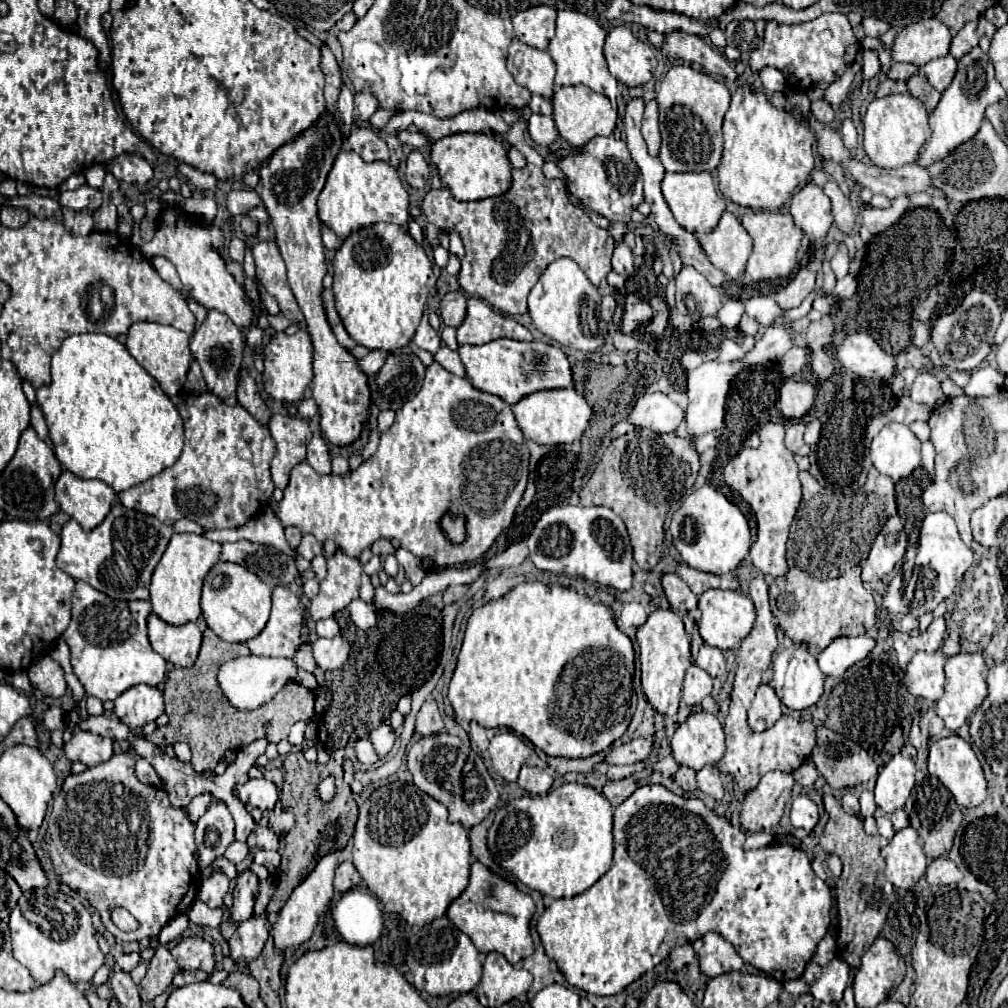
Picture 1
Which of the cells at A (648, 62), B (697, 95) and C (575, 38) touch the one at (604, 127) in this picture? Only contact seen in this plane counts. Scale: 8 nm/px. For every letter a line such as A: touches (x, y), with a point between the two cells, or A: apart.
A: apart
B: apart
C: touches (592, 90)

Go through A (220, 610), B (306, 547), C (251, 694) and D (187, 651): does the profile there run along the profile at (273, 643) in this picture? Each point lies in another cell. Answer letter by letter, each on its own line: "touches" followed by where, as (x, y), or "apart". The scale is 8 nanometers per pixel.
A: touches (267, 619)
B: apart
C: touches (271, 656)
D: apart

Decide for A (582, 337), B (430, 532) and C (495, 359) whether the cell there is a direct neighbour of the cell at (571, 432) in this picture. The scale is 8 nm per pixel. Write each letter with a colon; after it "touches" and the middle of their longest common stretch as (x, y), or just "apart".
A: apart
B: touches (517, 423)
C: touches (541, 390)

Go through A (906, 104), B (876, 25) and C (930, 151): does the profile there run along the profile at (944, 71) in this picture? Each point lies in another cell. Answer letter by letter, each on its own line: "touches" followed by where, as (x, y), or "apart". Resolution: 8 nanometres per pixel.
A: apart
B: apart
C: touches (953, 77)

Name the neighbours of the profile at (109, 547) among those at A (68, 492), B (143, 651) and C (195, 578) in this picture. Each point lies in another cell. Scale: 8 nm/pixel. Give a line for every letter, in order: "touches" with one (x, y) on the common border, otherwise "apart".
A: touches (97, 525)
B: touches (107, 594)
C: touches (157, 564)

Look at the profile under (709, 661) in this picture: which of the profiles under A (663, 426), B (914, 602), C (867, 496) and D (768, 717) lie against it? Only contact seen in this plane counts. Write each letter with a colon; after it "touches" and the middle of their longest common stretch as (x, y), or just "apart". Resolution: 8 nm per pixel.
A: apart
B: apart
C: apart
D: apart

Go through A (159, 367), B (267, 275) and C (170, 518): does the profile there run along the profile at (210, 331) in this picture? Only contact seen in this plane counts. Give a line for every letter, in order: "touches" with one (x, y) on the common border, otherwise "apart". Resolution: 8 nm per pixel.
A: touches (189, 348)
B: apart
C: touches (221, 399)

